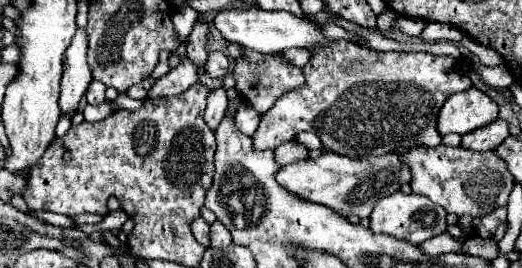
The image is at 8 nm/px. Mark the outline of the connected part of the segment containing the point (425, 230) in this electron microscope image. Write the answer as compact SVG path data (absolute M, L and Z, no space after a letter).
M399 191L399 193L387 195L377 201L377 205L371 213L371 231L373 233L387 233L387 235L405 239L409 243L421 245L423 241L447 231L445 217L447 217L447 213L443 211L443 207L431 203L431 199L427 199L423 195L415 195L415 193L405 195Z

